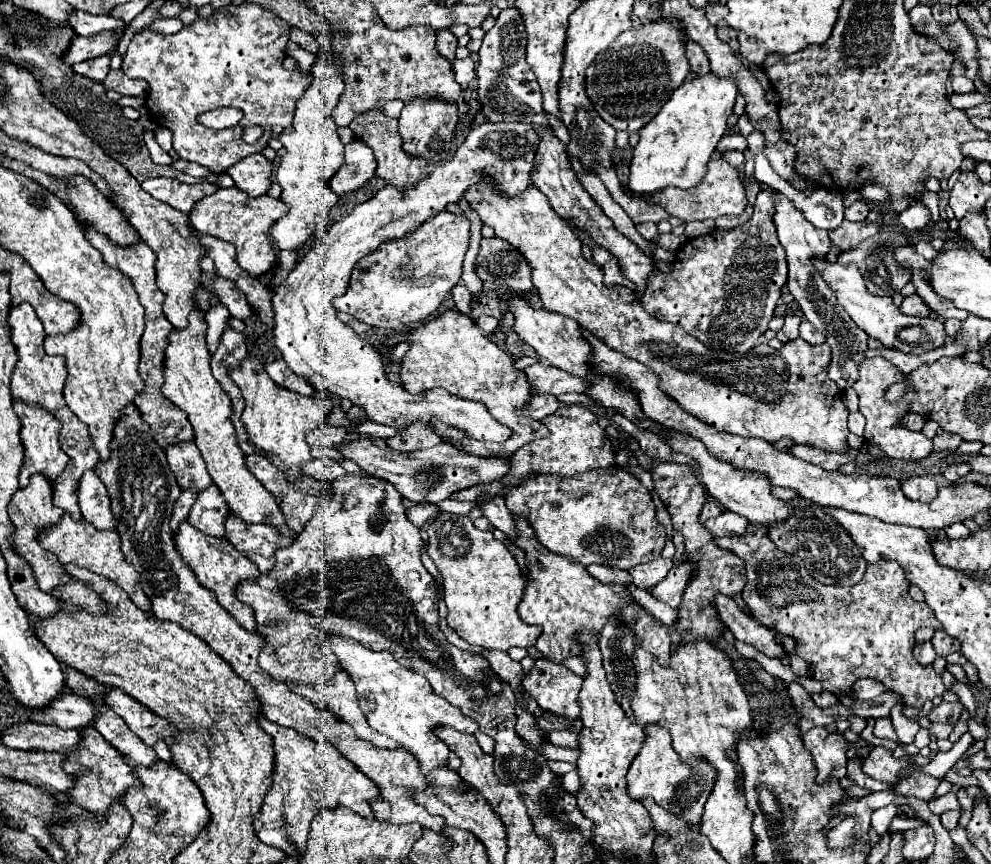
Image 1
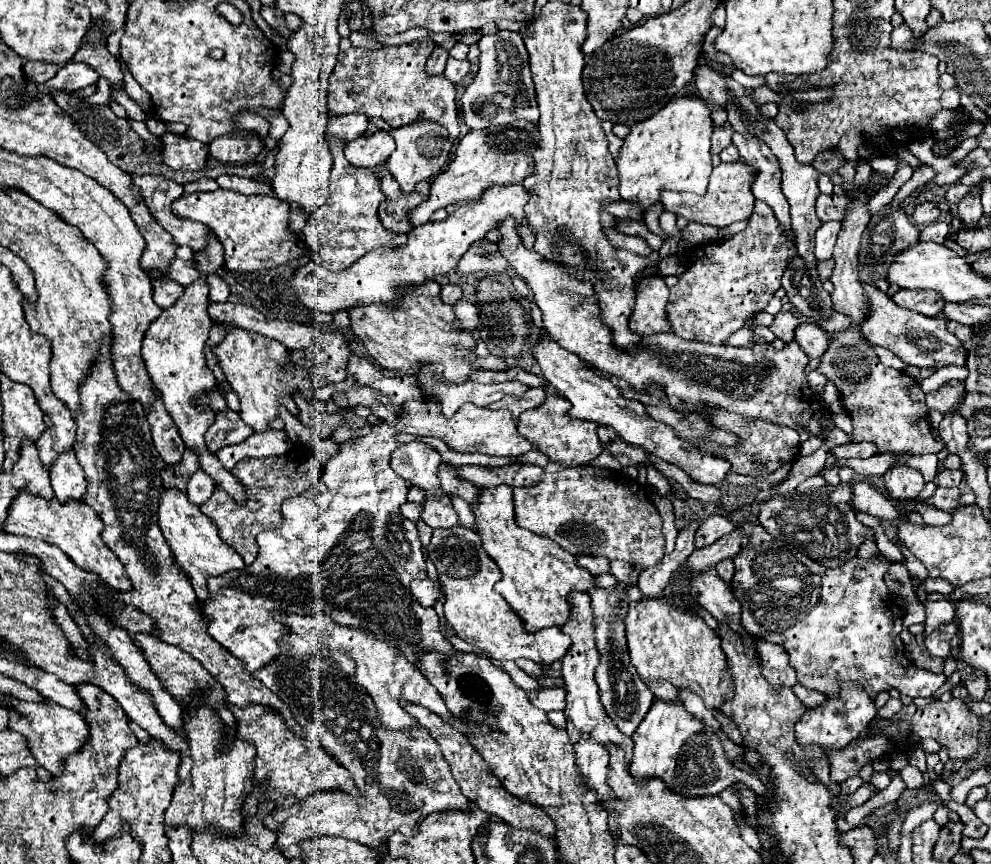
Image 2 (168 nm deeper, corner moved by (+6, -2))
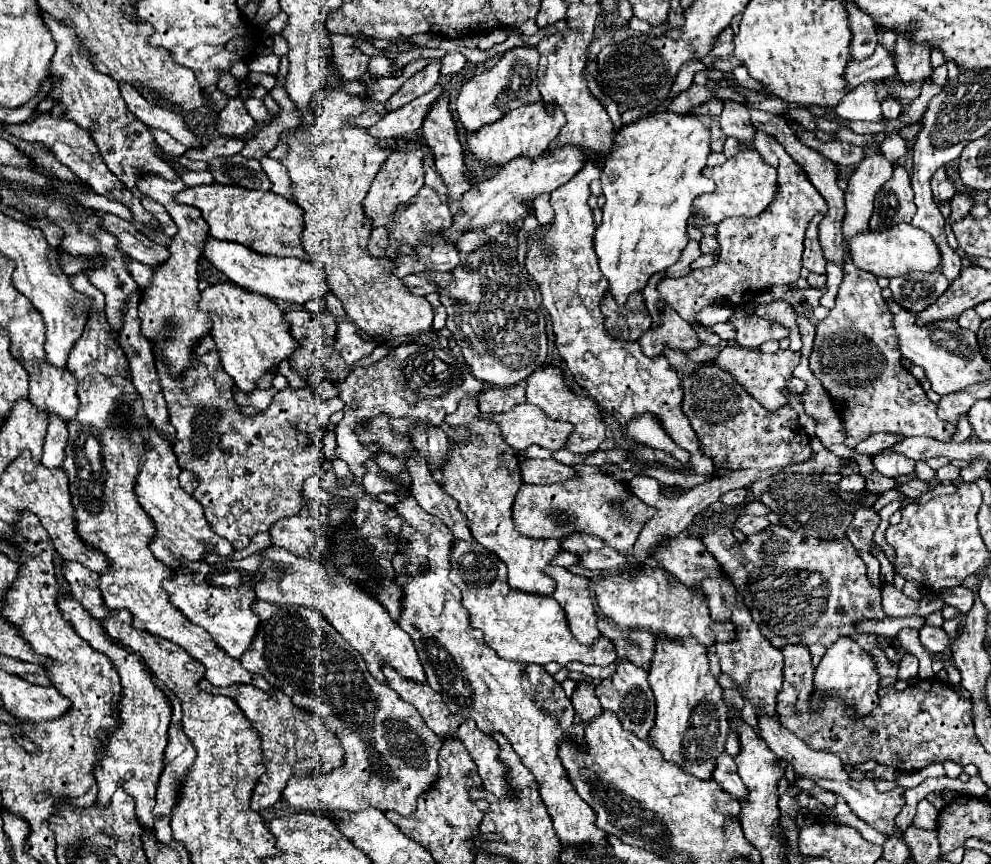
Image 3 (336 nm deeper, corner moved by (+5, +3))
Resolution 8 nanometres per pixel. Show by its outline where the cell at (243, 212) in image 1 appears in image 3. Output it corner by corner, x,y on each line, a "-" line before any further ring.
199,185
187,187
175,195
177,203
193,205
201,211
203,219
209,225
209,231
215,239
221,241
235,241
249,247
261,255
275,255
275,257
295,257
307,261
307,251
301,247
301,231
303,231
303,211
297,203
265,191
243,189
237,185

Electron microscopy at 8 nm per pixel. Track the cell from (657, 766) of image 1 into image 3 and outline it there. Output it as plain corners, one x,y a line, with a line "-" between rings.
655,635
655,653
649,669
649,685
657,699
657,719
651,729
651,745
657,747
667,761
677,763
681,769
689,771
699,779
709,779
715,767
717,757
725,751
725,739
729,735
729,715
723,701
723,689
717,677
709,671
709,659
705,645
697,639
657,639

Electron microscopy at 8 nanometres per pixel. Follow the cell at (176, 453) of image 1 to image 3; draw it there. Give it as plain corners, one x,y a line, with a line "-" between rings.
131,295
129,297
129,303
125,303
125,315
123,315
123,327
121,327
121,335
117,337
121,349
125,351
125,357
129,361
129,367
131,367
131,379
133,379
133,385
135,389
141,393
141,399
145,403
145,413
147,417
151,419
151,423
155,427
159,427
163,433
169,435
169,439
173,437
175,429
173,425
169,423
169,415
167,415
167,403
161,395
161,385
159,385
159,377
157,377
157,371
155,371
155,359
153,359
153,349
151,349
151,343
141,335
141,321
137,317
137,305
139,305
139,295

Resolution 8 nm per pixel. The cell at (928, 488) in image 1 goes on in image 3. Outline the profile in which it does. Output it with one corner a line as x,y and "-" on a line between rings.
883,449
881,453
873,455
873,465
885,477
909,475
909,473
915,471
915,461
909,459
909,457
905,457
903,453
893,451
893,449

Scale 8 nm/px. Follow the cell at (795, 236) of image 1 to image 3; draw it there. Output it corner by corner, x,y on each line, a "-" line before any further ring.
725,101
723,113
721,113
721,129
725,135
737,137
741,143
751,147
755,127
753,127
753,123
749,123
749,111
747,111
745,103

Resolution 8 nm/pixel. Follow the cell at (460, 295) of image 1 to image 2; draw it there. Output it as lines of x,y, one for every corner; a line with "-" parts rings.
447,284
442,287
440,297
444,303
454,305
457,300
463,297
463,291
457,285

